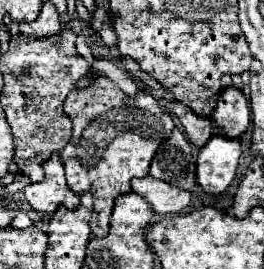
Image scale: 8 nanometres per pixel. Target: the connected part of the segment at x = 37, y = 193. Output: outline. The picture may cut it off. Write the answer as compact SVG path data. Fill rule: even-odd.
M53 154L43 164L43 170L45 170L43 182L29 184L23 190L31 208L37 212L55 212L63 204L71 210L77 208L79 196L65 182L65 172L63 172L63 164L59 160L59 154Z

